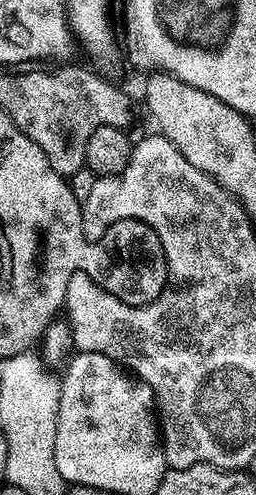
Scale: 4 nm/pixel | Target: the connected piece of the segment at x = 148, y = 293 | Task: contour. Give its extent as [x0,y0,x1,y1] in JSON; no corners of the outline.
[75,218,167,306]

